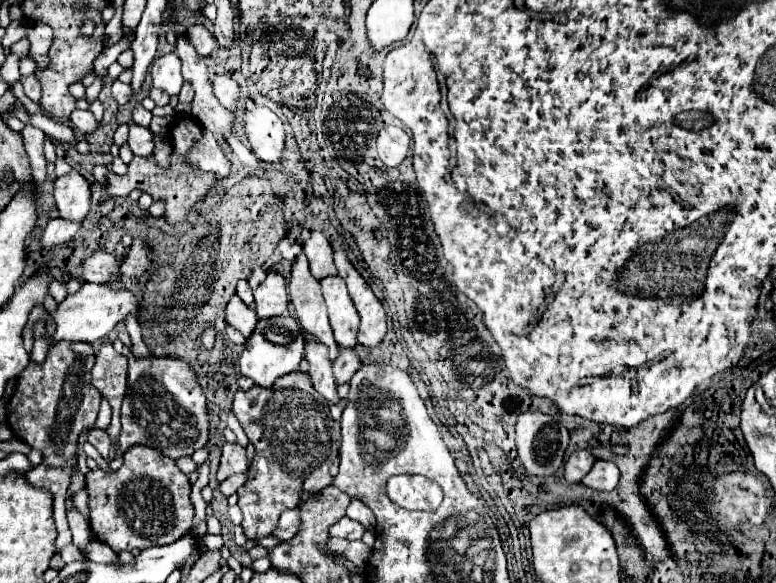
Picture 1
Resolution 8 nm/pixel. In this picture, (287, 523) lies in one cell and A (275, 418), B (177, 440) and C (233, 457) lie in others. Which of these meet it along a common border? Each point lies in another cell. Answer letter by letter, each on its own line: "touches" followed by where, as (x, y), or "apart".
A: touches (280, 516)
B: apart
C: apart

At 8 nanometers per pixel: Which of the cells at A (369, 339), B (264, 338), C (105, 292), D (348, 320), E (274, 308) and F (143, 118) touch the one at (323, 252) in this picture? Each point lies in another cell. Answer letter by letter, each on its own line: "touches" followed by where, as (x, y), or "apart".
A: touches (334, 262)
B: apart
C: apart
D: touches (328, 276)
E: apart
F: apart

